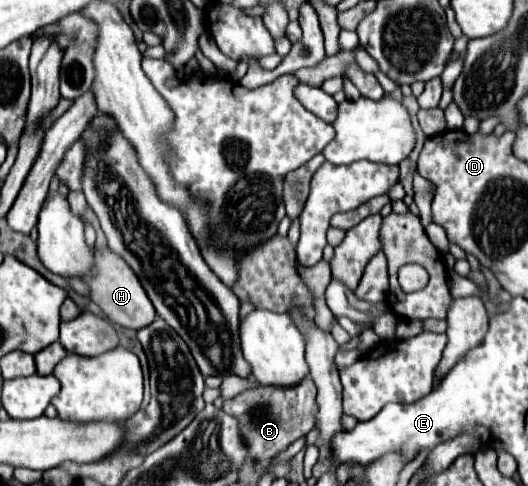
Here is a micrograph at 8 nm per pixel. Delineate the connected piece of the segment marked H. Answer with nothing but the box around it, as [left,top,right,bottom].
[84,249,156,331]

